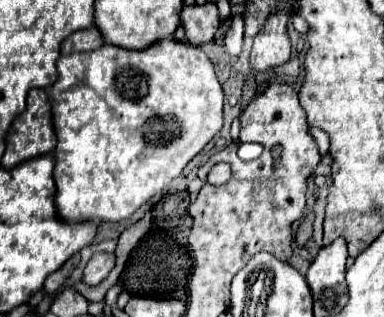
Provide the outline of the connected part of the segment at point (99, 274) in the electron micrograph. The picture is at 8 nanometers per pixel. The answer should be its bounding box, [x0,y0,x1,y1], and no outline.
[84,252,116,286]

